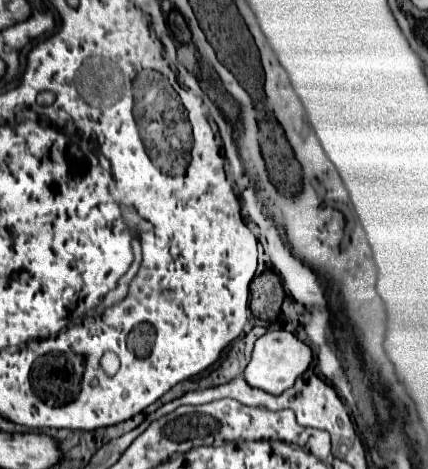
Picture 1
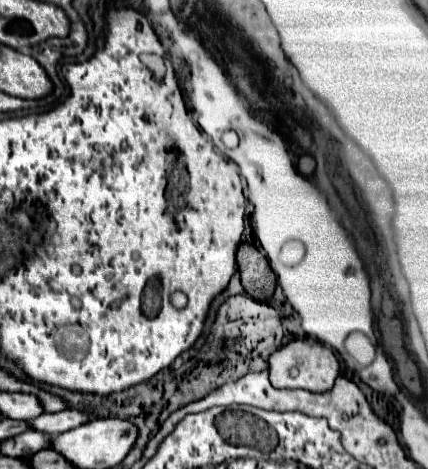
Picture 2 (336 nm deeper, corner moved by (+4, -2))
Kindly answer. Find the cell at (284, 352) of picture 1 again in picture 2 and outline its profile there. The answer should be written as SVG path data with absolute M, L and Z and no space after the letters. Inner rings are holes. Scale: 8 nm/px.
M290 341L270 355L270 381L276 389L306 389L312 393L326 393L340 377L340 363L336 353L322 343Z

